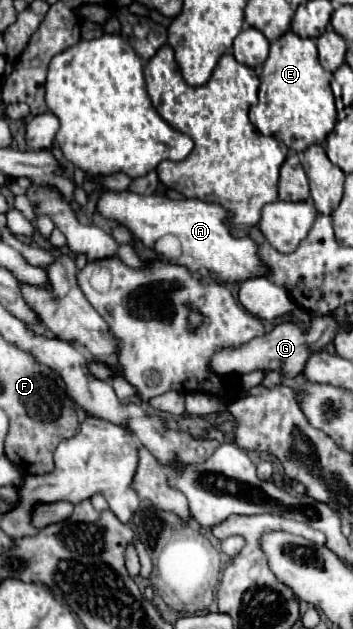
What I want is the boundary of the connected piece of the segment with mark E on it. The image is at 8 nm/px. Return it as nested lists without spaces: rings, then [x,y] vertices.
[[[288,31],[270,41],[270,55],[260,73],[258,103],[250,109],[249,119],[259,133],[276,137],[298,153],[314,143],[324,143],[337,121],[330,81],[332,73],[324,71],[318,63],[314,41]]]

